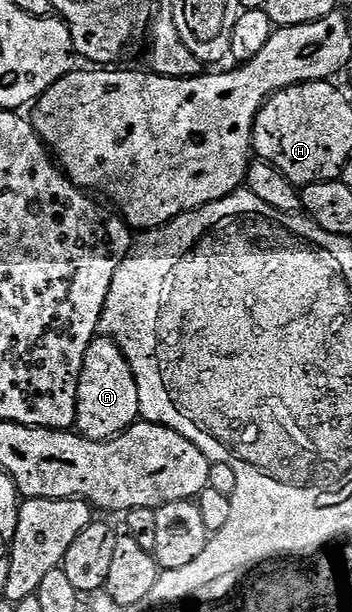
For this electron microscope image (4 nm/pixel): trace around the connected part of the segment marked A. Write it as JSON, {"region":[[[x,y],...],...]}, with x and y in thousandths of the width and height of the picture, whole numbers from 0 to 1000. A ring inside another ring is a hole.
{"region":[[[315,552],[264,554],[239,585],[239,601],[216,644],[213,703],[244,717],[304,721],[361,704],[395,685],[392,629],[364,587]]]}

